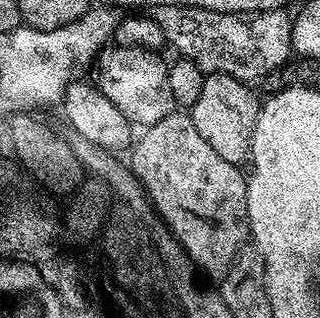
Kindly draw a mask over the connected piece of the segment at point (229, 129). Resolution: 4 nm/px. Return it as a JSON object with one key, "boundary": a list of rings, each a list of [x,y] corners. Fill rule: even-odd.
{"boundary":[[[206,74],[203,90],[199,92],[199,101],[191,108],[195,121],[195,129],[207,140],[207,145],[223,157],[223,161],[231,161],[238,165],[250,158],[253,150],[253,130],[259,110],[259,99],[253,96],[248,82],[237,79],[233,75]]]}

